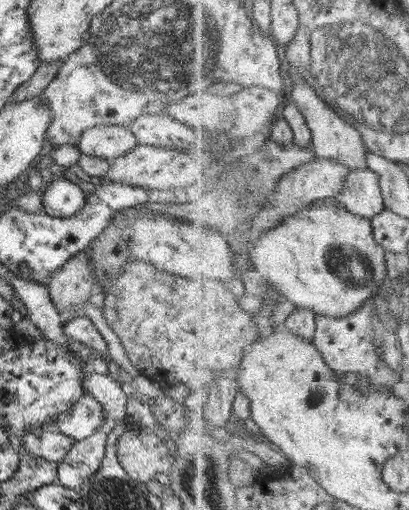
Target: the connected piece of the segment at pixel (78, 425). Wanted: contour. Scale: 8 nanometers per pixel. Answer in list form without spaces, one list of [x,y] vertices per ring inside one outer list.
[[[89,395],[79,398],[62,416],[53,420],[53,425],[64,436],[73,438],[74,441],[82,440],[94,434],[102,424],[104,413],[100,403]]]

